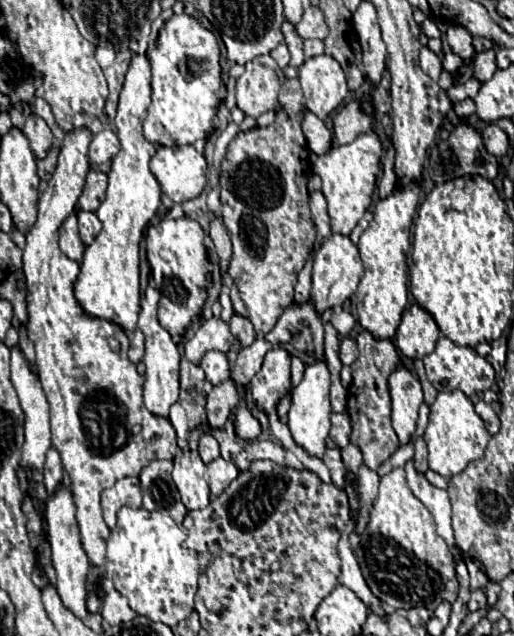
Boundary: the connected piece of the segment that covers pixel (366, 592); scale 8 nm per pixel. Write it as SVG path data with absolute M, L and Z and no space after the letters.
M351 511L351 517L341 533L341 539L339 539L339 545L337 545L337 551L339 551L339 559L341 559L341 575L339 575L339 585L345 585L349 587L365 605L371 613L379 615L379 617L387 617L389 613L383 609L383 603L371 593L371 589L367 587L363 575L361 575L361 568L357 563L355 553L353 553L353 547L351 547L351 541L349 541L349 535L355 533L355 513Z

